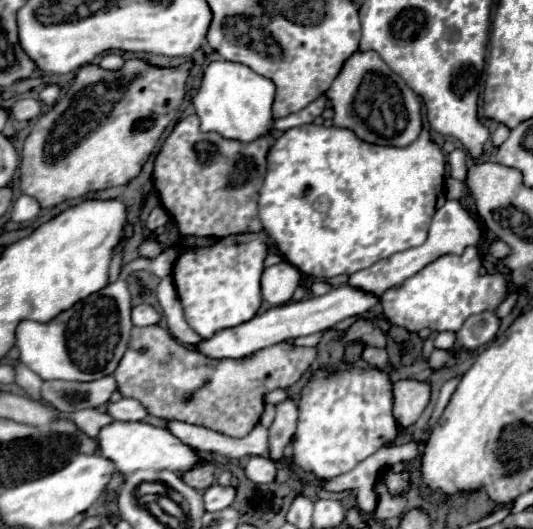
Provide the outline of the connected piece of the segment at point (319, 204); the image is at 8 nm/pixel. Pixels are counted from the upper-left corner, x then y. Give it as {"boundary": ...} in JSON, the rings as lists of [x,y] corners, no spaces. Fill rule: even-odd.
{"boundary":[[[300,125],[284,131],[268,153],[268,175],[258,201],[260,221],[274,237],[280,255],[304,275],[352,275],[426,241],[430,219],[442,205],[444,167],[444,153],[428,133],[422,133],[412,145],[396,149],[394,145],[368,145],[350,129]]]}

